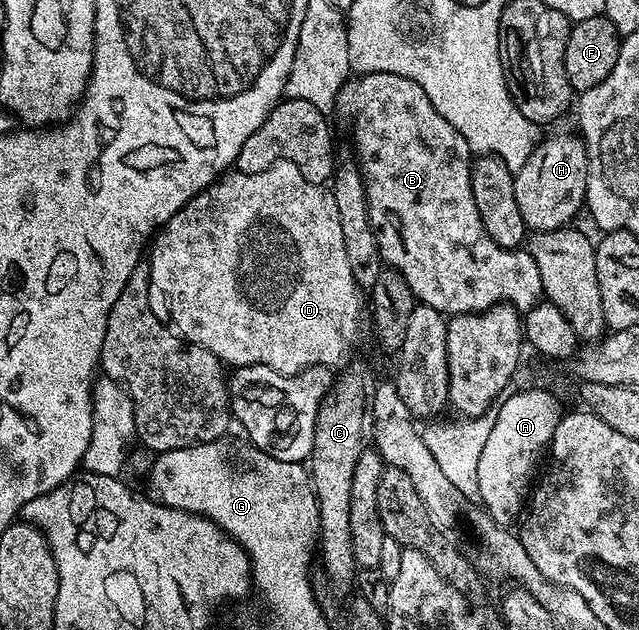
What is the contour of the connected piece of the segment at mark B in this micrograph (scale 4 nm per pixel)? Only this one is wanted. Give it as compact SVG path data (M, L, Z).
M389 72L350 77L337 93L335 110L353 125L355 161L365 181L367 212L379 244L381 261L386 267L398 270L403 280L411 284L411 292L418 303L452 316L477 314L501 303L524 312L542 301L539 264L535 264L528 249L508 250L487 236L471 192L471 151L467 140L435 112L435 104L427 100L427 92L423 92L415 80Z

